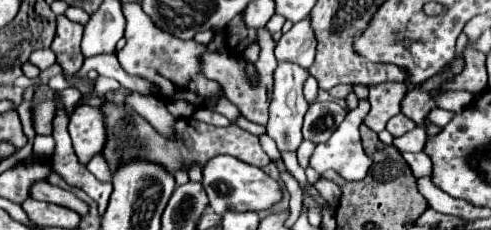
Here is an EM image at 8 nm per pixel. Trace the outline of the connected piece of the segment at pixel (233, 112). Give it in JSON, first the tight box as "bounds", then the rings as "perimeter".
{"bounds":[213,97,241,123],"perimeter":[[[225,97],[217,103],[217,107],[213,109],[213,111],[217,111],[217,113],[221,113],[221,115],[225,115],[231,123],[235,123],[241,115],[239,115],[239,109],[233,105],[233,103],[229,103]]]}

